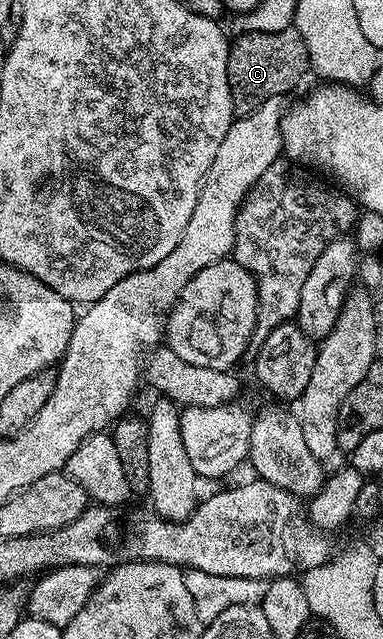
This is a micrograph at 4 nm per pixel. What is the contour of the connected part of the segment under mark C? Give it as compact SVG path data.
M250 31L240 35L238 40L230 43L228 53L228 85L234 102L234 114L238 117L252 114L269 98L289 96L289 91L310 71L308 49L298 31Z

